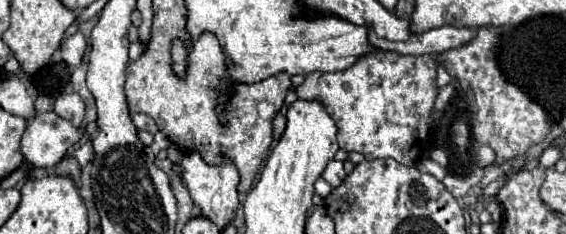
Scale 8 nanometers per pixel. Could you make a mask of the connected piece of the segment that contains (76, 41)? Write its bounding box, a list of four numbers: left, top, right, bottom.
[61,31,87,67]

